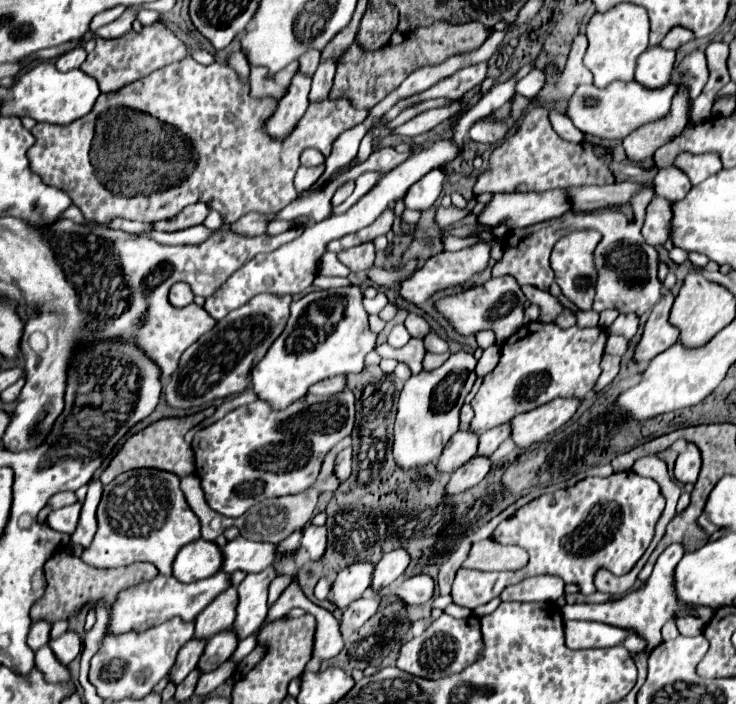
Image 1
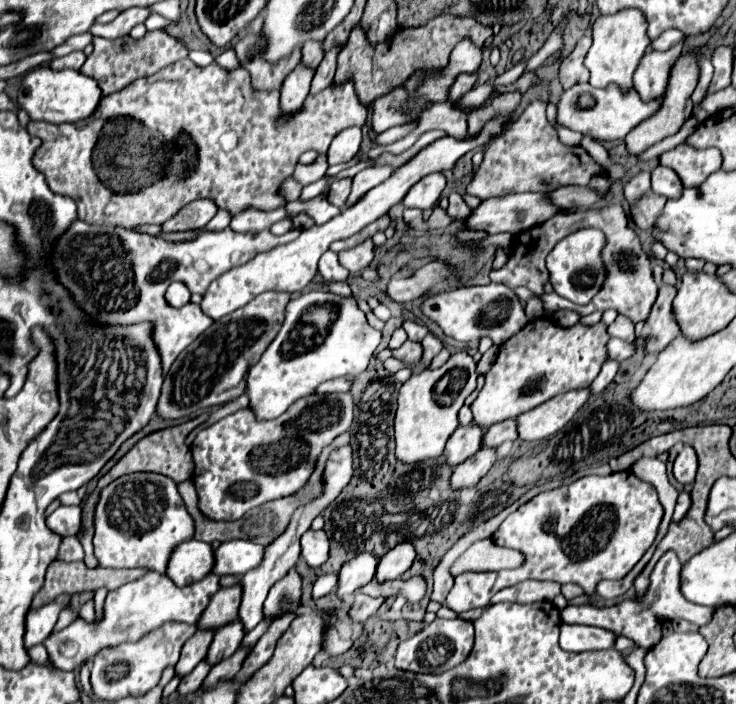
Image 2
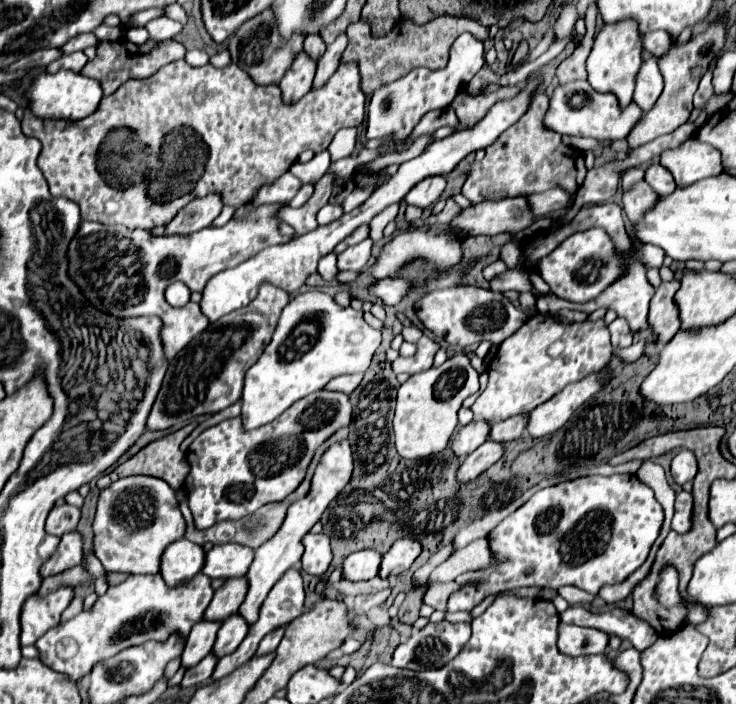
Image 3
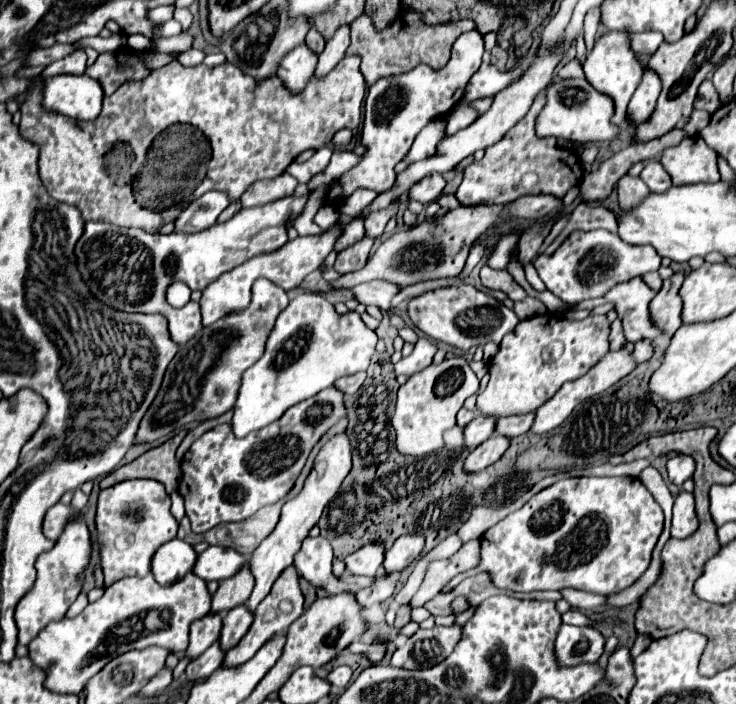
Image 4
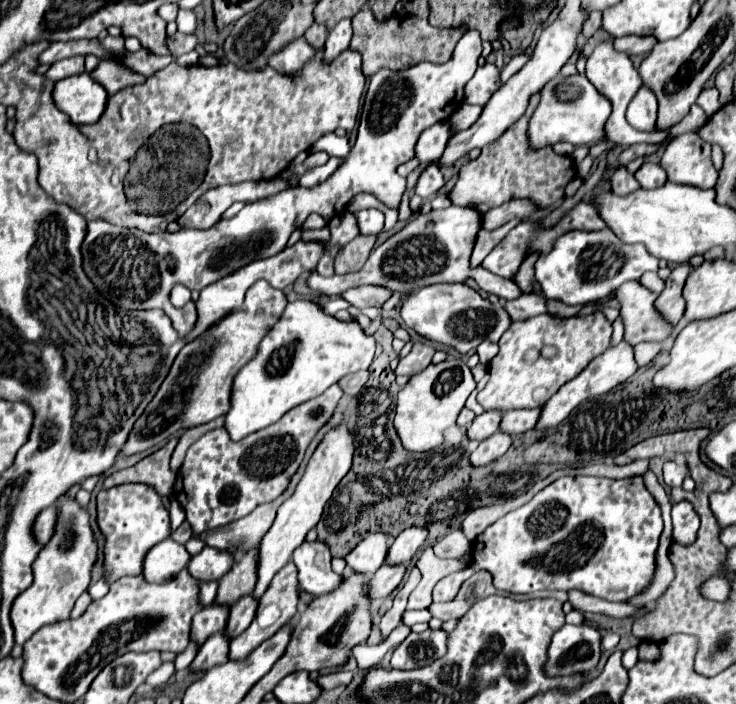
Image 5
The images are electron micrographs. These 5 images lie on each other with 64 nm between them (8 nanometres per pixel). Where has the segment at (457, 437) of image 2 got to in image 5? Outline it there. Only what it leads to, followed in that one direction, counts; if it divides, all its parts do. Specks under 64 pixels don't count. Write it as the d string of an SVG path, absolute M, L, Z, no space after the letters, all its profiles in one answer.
M484 412L480 416L474 418L474 422L468 428L468 438L470 440L486 440L488 436L492 436L498 430L498 424L502 420L500 412Z

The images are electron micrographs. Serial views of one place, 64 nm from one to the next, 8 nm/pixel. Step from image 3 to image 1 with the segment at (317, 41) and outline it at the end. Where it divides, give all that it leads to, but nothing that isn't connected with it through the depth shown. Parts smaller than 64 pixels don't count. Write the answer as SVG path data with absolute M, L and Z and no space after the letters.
M310 50L300 58L300 72L304 72L306 76L314 76L318 64L320 64L320 52L318 50Z

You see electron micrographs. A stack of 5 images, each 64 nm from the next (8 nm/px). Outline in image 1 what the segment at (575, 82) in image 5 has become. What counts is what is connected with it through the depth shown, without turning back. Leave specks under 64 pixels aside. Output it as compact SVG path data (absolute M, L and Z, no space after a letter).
M636 80L632 82L612 82L606 88L596 86L580 86L576 94L568 102L566 116L574 122L574 126L586 134L598 136L598 138L626 138L636 128L656 122L664 116L668 116L672 98L680 90L680 84L670 80L664 84L664 88L642 88Z

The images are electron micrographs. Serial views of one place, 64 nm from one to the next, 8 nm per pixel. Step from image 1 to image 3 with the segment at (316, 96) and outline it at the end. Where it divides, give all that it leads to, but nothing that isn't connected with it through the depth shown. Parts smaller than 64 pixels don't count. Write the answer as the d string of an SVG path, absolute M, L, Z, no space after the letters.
M340 34L340 36L326 48L324 56L322 56L320 62L318 62L318 70L316 70L316 78L314 78L314 86L312 86L312 88L322 88L322 86L328 82L328 78L332 76L332 72L336 72L336 68L340 66L340 56L342 56L346 44L348 44L346 34Z

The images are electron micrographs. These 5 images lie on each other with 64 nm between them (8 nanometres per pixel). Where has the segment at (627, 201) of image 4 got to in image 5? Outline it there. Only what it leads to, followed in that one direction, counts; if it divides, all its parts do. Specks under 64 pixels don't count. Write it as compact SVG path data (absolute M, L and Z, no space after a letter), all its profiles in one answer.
M620 168L612 176L612 190L614 190L616 196L628 196L628 194L640 190L640 184L636 182L634 174L630 174L626 168Z

